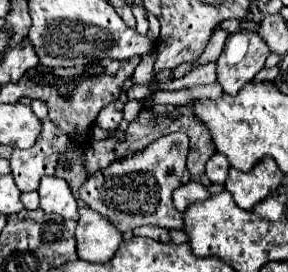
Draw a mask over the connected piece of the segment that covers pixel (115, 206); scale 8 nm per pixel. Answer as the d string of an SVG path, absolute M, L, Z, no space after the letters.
M183 132L163 136L149 144L143 152L117 160L97 176L91 176L81 188L79 198L105 216L119 232L133 230L143 224L155 224L161 228L183 228L183 214L175 210L171 192L191 180L185 158L189 152L189 138Z

